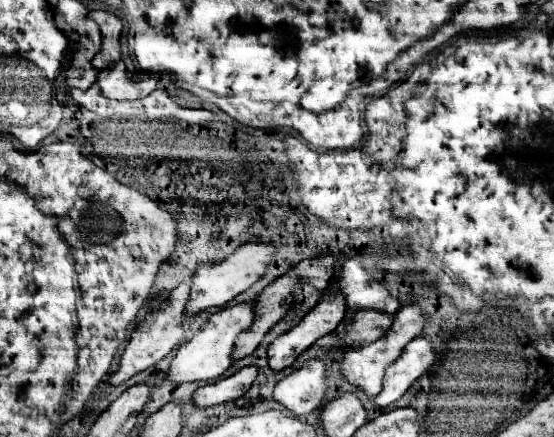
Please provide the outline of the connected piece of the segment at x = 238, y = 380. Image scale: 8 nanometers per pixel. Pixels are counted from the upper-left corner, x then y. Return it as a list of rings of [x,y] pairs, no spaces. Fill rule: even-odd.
[[[250,364],[228,378],[222,378],[214,384],[202,386],[194,394],[194,402],[200,408],[206,408],[206,406],[216,406],[216,404],[228,402],[228,400],[236,400],[242,394],[246,394],[248,388],[254,384],[254,380],[258,378],[258,370],[260,370],[258,366]]]

